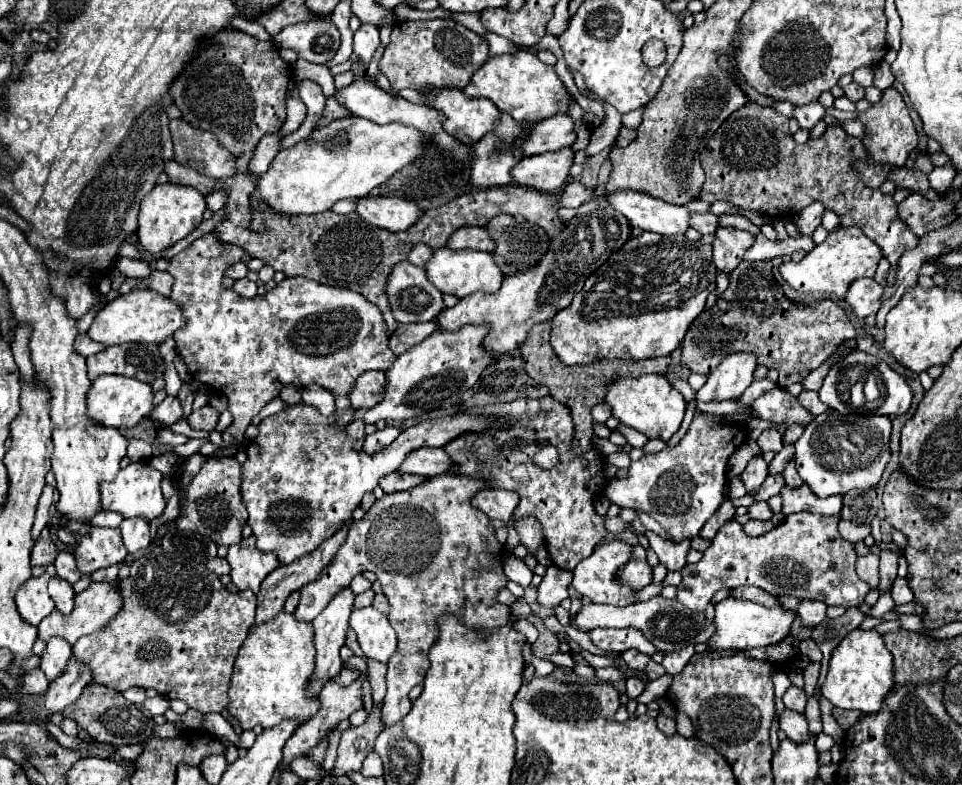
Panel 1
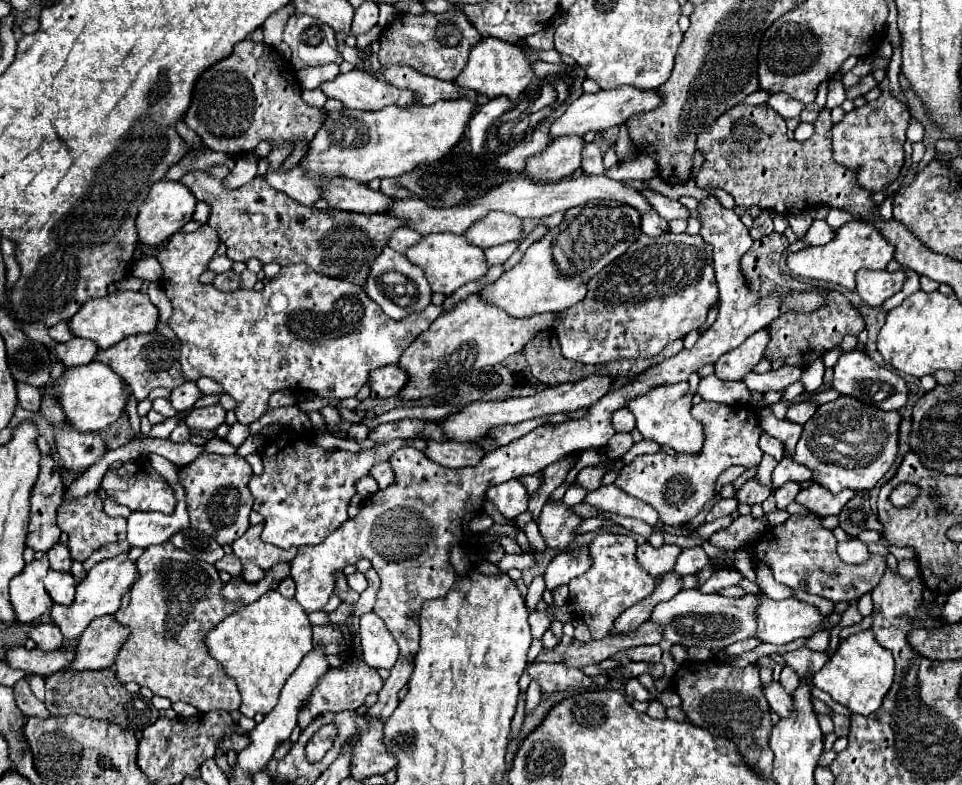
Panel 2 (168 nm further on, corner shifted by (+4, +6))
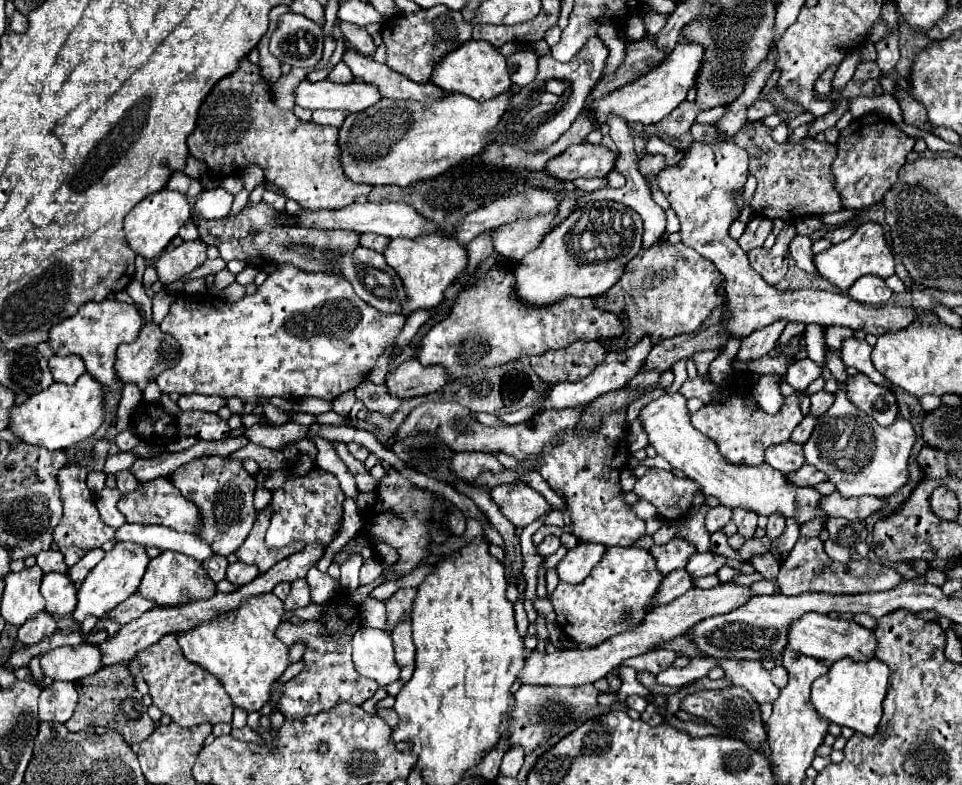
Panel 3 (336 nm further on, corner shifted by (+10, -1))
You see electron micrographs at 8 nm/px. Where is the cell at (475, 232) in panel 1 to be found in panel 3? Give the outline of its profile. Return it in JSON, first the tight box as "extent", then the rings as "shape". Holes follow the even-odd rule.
{"extent":[493,210,557,260],"shape":[[[557,210],[553,214],[541,214],[541,218],[529,218],[529,222],[511,222],[509,226],[499,226],[493,232],[495,252],[509,260],[521,260],[527,252],[541,244],[541,238],[553,228]]]}

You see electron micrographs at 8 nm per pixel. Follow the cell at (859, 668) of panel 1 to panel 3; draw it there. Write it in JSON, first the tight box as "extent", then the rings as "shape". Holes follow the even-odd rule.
{"extent":[811,658,889,736],"shape":[[[843,658],[839,662],[835,662],[823,678],[817,678],[813,682],[811,704],[821,718],[825,718],[833,724],[847,726],[847,728],[867,734],[867,736],[875,734],[877,726],[881,722],[881,714],[883,714],[887,678],[889,678],[889,668],[877,658],[863,662],[863,664]]]}

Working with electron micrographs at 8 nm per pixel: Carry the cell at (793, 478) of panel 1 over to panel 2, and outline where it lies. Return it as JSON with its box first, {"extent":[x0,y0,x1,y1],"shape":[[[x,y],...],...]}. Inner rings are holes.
{"extent":[773,481,801,509],"shape":[[[795,481],[785,483],[783,487],[779,487],[779,489],[773,493],[775,499],[777,499],[777,509],[785,509],[785,507],[795,499],[795,495],[797,495],[799,489],[801,489],[801,485],[795,483]]]}

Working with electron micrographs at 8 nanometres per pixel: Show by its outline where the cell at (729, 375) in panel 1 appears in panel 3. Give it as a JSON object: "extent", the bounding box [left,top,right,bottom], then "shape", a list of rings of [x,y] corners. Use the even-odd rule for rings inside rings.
{"extent":[733,322,787,374],"shape":[[[773,322],[773,326],[763,326],[761,330],[753,330],[753,334],[749,334],[749,338],[745,338],[741,344],[737,362],[733,364],[735,372],[741,372],[741,374],[747,372],[747,362],[751,358],[761,358],[769,354],[775,348],[785,326],[787,322]]]}

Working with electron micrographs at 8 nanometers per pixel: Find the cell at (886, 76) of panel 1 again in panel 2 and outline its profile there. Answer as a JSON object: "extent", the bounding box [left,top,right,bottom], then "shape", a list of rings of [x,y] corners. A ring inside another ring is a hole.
{"extent":[847,75,877,99],"shape":[[[865,75],[865,77],[859,81],[859,85],[855,85],[855,91],[847,91],[847,99],[861,97],[861,95],[865,95],[869,89],[873,89],[873,87],[877,87],[875,77],[873,77],[873,75]]]}

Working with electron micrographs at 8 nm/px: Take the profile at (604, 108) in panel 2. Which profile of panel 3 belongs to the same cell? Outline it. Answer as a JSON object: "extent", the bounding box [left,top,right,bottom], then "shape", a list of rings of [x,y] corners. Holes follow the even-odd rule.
{"extent":[595,44,703,126],"shape":[[[677,44],[675,50],[649,74],[641,76],[639,80],[627,84],[621,90],[611,92],[607,98],[595,102],[595,118],[599,126],[607,122],[609,114],[619,114],[629,124],[641,122],[641,124],[657,124],[661,118],[665,118],[673,108],[677,108],[685,98],[687,92],[695,86],[697,74],[701,70],[701,58],[703,58],[703,46],[699,44]]]}

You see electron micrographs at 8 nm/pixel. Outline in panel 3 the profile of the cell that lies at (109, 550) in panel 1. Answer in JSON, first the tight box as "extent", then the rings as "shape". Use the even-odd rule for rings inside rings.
{"extent":[53,464,115,566],"shape":[[[71,464],[71,466],[65,466],[63,470],[59,470],[57,474],[57,480],[59,480],[59,488],[61,488],[61,502],[63,502],[63,518],[61,522],[57,524],[55,528],[55,534],[53,534],[53,540],[59,548],[59,552],[65,556],[65,562],[67,566],[73,566],[77,564],[89,550],[93,548],[101,548],[105,542],[113,540],[115,536],[115,530],[109,528],[101,518],[99,518],[99,512],[97,512],[97,494],[91,492],[85,484],[87,480],[87,474],[89,470],[85,466],[79,466],[79,464]]]}

